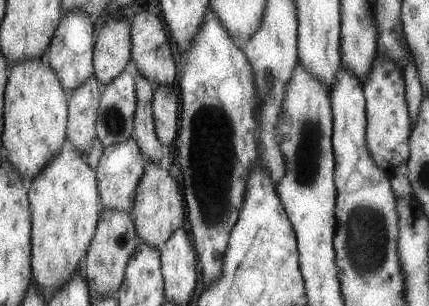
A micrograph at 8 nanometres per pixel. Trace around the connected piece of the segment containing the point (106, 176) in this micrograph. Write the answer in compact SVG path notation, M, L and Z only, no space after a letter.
M131 136L128 140L103 147L102 154L95 168L95 177L102 208L112 208L120 212L130 213L133 205L134 188L144 174L145 157L138 150L138 144Z

